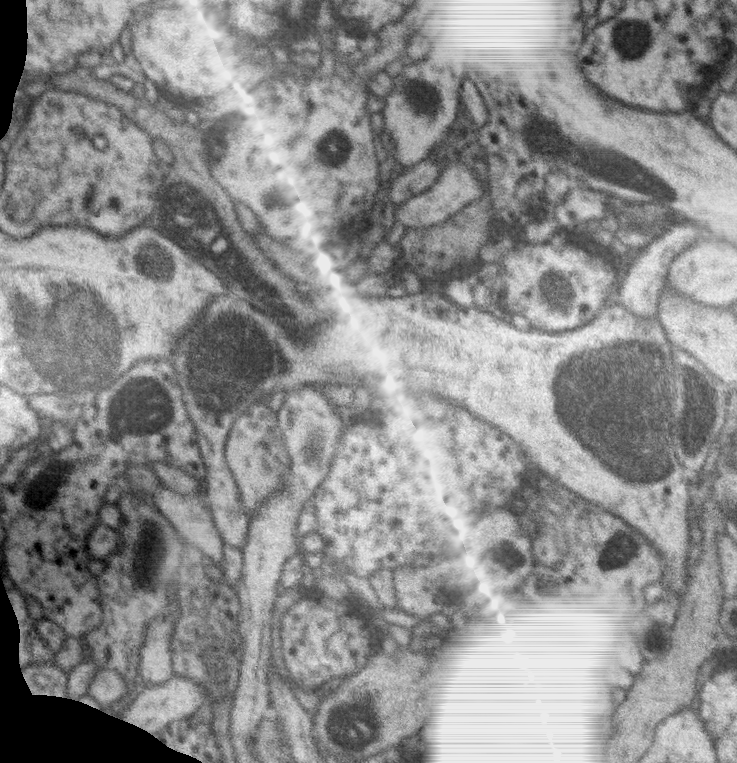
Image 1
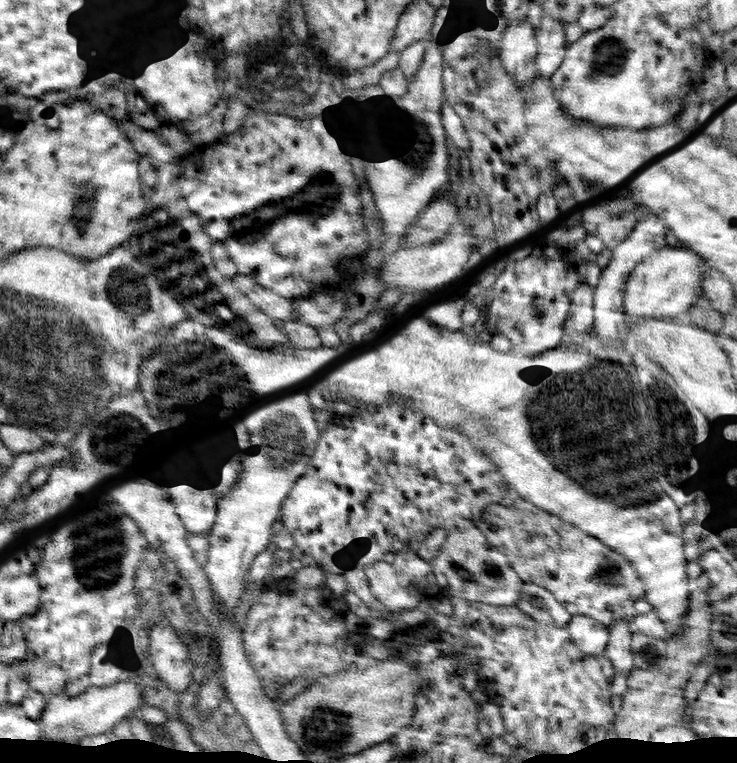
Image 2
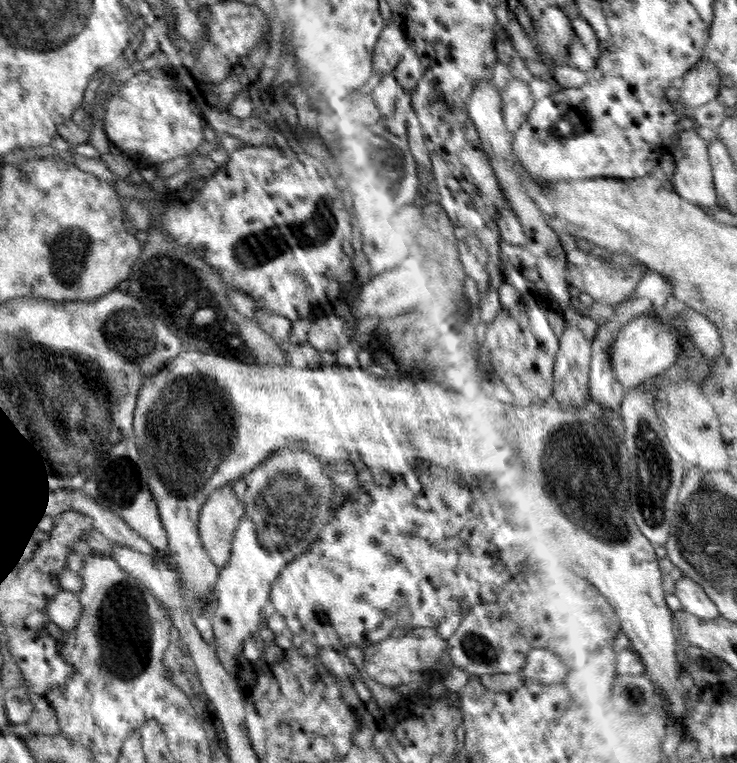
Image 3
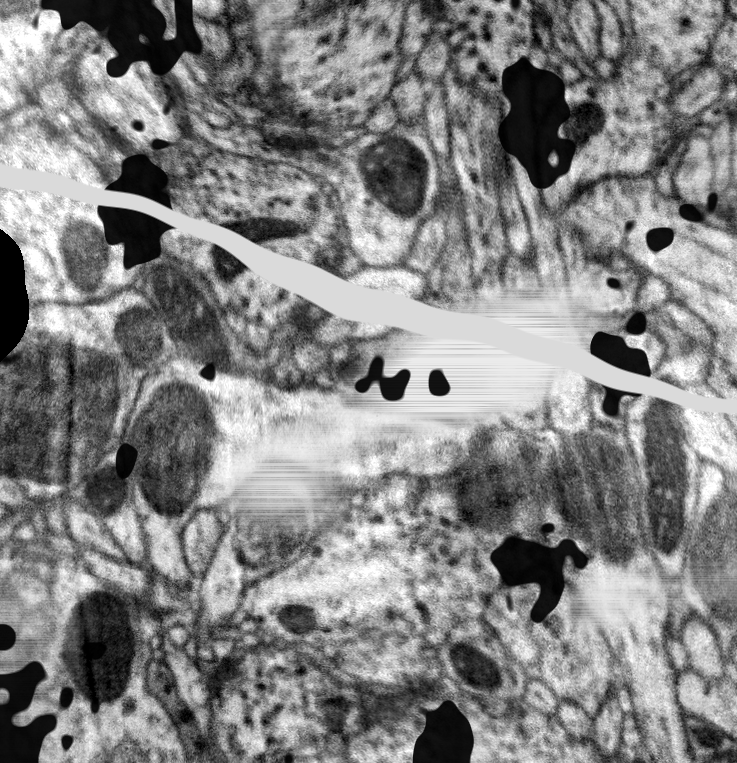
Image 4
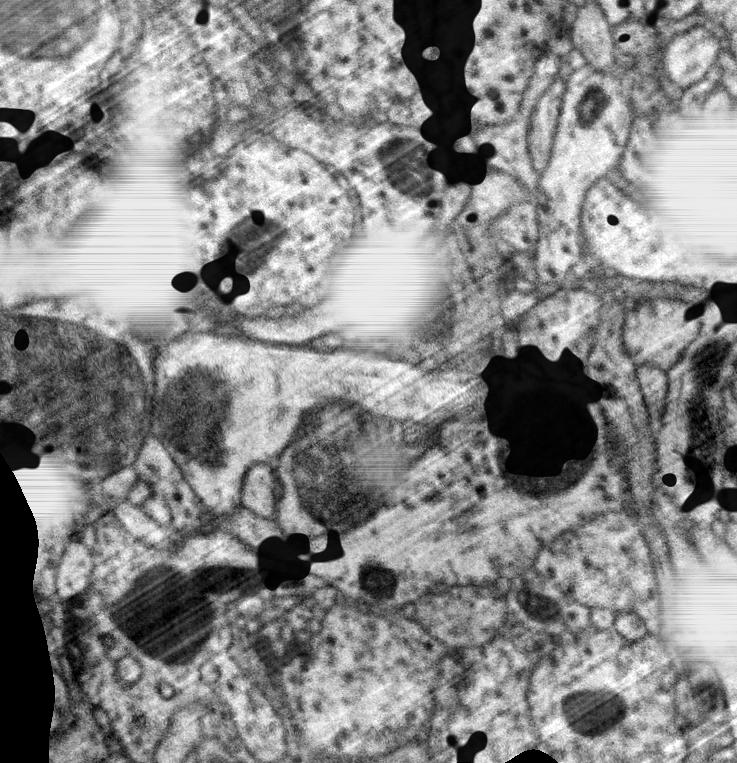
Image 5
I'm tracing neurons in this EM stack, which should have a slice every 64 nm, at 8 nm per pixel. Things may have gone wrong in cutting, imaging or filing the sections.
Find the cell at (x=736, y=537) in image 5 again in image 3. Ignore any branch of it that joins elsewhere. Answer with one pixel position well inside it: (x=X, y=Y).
(x=696, y=602)

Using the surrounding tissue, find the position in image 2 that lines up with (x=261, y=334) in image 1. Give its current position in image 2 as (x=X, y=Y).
(x=242, y=368)

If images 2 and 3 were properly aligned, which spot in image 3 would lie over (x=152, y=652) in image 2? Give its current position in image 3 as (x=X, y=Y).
(x=173, y=735)

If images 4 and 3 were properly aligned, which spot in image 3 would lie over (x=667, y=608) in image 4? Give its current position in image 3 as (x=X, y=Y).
(x=654, y=567)

